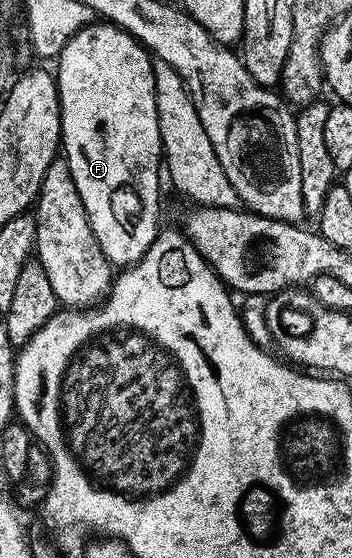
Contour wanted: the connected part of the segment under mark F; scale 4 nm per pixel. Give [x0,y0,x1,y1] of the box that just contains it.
[54,20,164,268]

